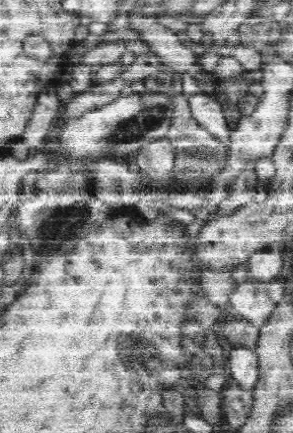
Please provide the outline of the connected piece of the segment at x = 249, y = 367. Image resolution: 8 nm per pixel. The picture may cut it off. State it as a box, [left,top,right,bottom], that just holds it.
[229,348,259,391]

